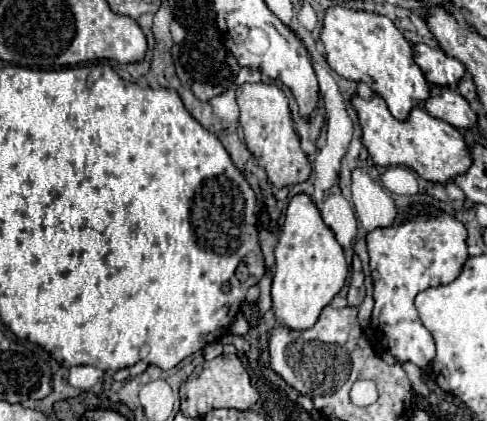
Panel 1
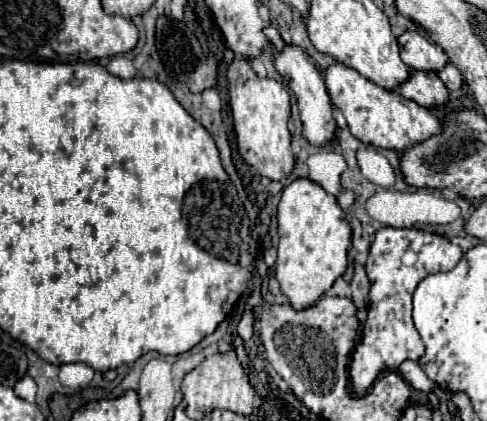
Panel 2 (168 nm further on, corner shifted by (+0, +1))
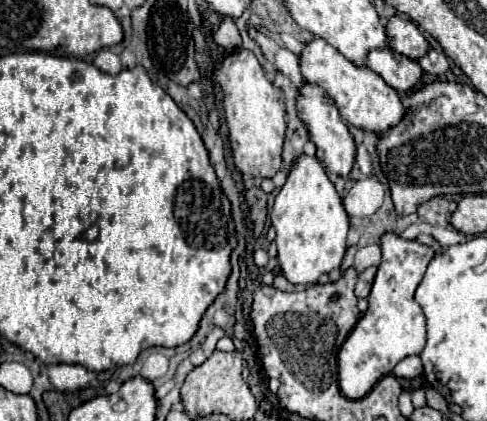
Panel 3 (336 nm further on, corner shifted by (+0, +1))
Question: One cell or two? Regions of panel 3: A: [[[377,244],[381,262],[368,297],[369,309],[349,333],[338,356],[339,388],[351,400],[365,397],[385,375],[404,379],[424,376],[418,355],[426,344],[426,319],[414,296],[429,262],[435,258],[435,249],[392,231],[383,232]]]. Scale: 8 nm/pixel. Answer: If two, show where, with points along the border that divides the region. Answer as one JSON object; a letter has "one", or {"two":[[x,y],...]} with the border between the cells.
{"A":{"two":[[417,355],[405,356],[392,369],[392,373]]}}

